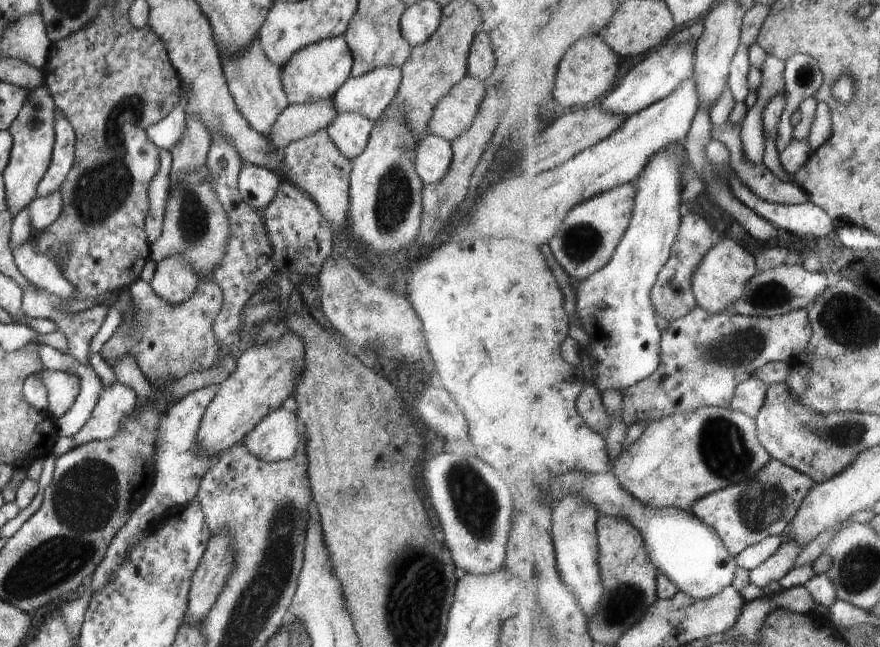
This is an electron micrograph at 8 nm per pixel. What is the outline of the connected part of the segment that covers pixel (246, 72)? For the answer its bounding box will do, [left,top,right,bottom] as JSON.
[217,36,289,136]

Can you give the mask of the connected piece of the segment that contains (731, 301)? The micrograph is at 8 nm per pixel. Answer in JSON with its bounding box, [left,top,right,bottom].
[694,239,758,314]

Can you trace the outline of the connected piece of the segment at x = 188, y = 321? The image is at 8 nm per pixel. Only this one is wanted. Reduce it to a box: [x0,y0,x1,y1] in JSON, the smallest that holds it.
[99,278,223,386]

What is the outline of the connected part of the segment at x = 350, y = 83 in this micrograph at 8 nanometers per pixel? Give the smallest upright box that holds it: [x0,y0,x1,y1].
[335,66,401,120]

